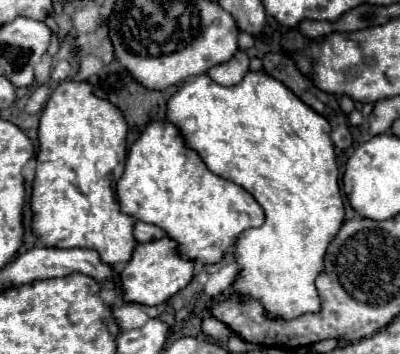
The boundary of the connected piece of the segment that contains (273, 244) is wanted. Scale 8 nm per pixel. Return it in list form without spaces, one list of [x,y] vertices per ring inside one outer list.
[[[249,71],[243,81],[239,85],[233,85],[233,87],[223,87],[223,85],[217,85],[209,75],[197,75],[189,81],[185,81],[179,91],[169,99],[167,103],[167,117],[171,123],[175,123],[187,145],[191,149],[195,149],[201,159],[205,161],[205,165],[219,177],[225,177],[233,183],[237,183],[239,187],[243,187],[245,191],[249,191],[257,201],[259,205],[263,207],[265,211],[265,223],[259,227],[259,229],[247,229],[243,231],[237,241],[235,241],[235,249],[233,249],[233,257],[239,265],[239,273],[231,285],[235,297],[239,297],[241,301],[247,301],[247,299],[255,299],[263,305],[265,309],[265,315],[267,317],[277,317],[277,319],[285,319],[285,321],[291,321],[291,319],[297,319],[305,313],[319,313],[321,311],[321,299],[317,295],[317,287],[315,287],[315,279],[317,275],[321,275],[325,271],[325,253],[327,253],[327,247],[331,245],[333,237],[339,233],[343,221],[345,221],[345,207],[343,207],[343,197],[341,197],[341,189],[339,189],[339,167],[337,167],[337,159],[335,159],[335,151],[333,151],[333,141],[331,141],[331,125],[329,121],[325,121],[325,117],[321,117],[319,113],[313,113],[313,109],[309,109],[309,105],[305,105],[295,93],[289,93],[289,87],[287,85],[281,85],[281,81],[269,77],[265,71]]]

